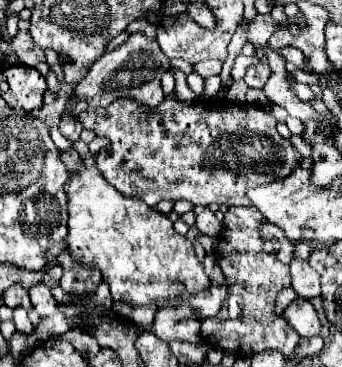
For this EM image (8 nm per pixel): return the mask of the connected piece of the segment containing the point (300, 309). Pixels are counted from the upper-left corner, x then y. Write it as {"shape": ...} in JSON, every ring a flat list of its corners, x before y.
{"shape":[[298,298,294,300,286,310,284,310,284,320,302,336,302,338,312,338,320,334,320,320,318,314,314,310,314,306,304,300]]}

